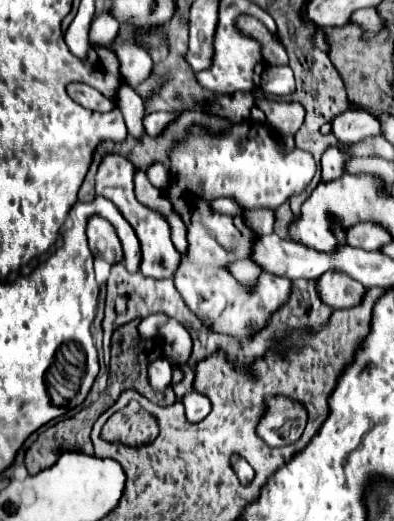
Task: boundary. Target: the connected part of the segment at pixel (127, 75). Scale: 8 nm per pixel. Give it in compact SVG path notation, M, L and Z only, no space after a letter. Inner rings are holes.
M121 44L117 48L117 58L121 64L121 74L125 82L137 86L141 84L153 68L153 60L149 56L149 50L137 46L137 44Z

